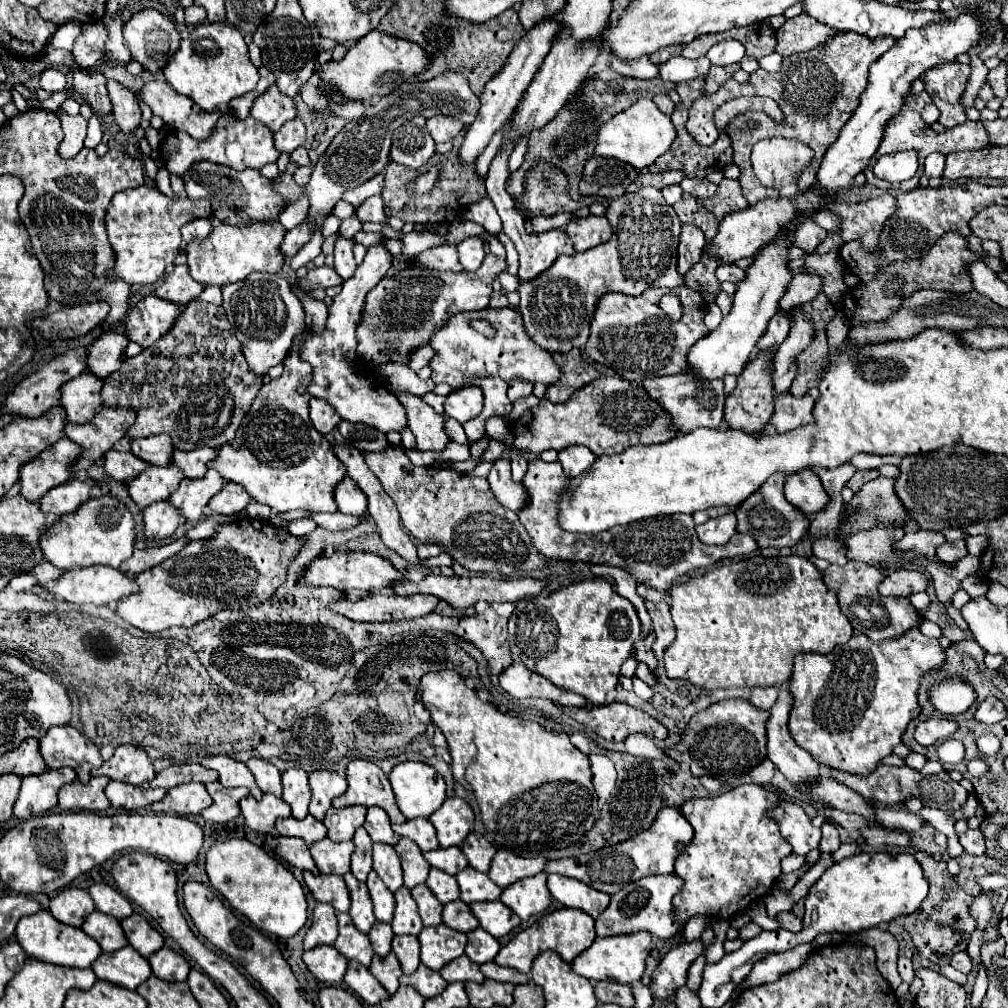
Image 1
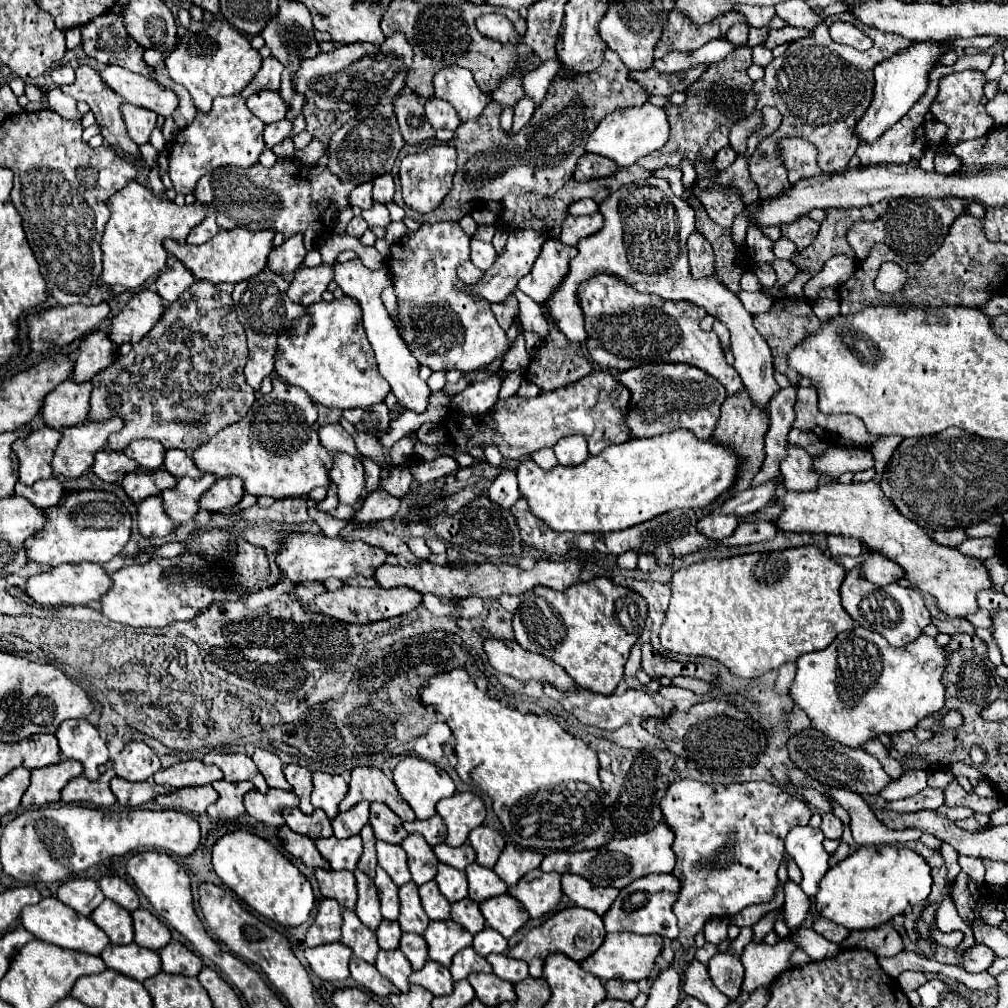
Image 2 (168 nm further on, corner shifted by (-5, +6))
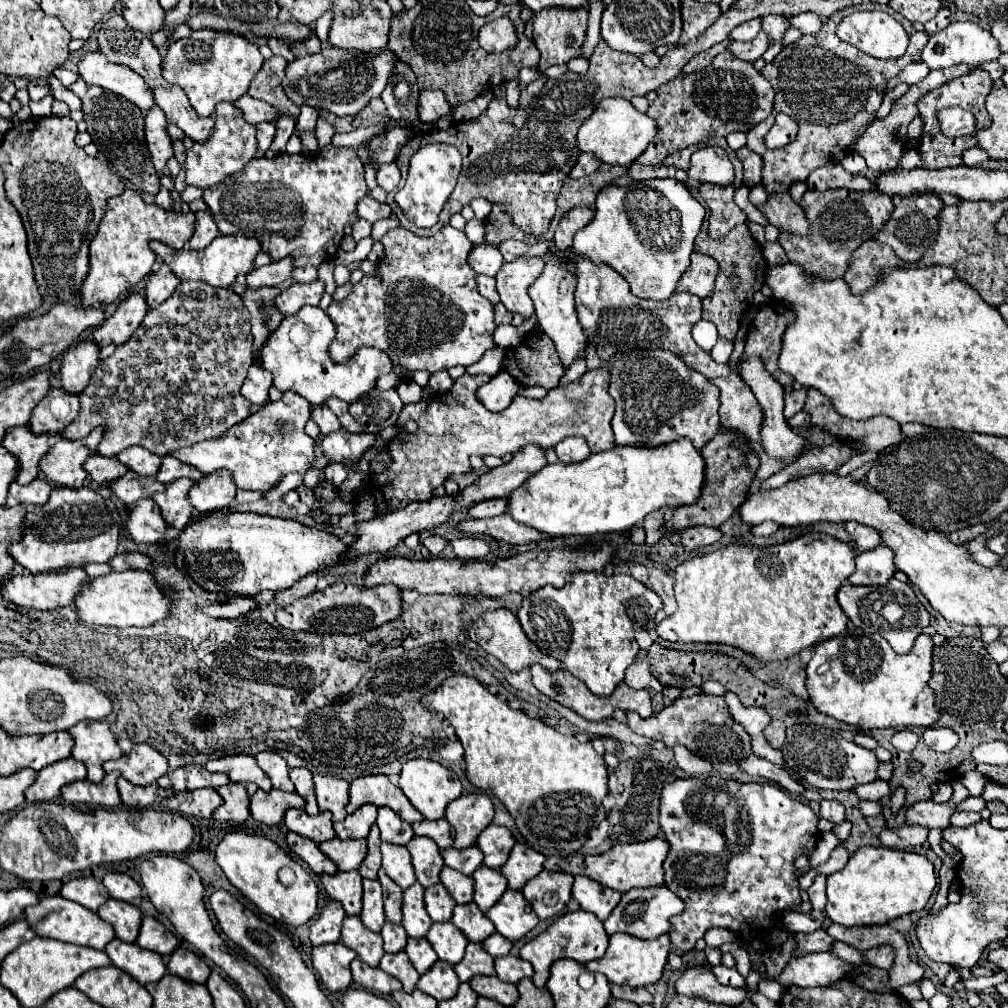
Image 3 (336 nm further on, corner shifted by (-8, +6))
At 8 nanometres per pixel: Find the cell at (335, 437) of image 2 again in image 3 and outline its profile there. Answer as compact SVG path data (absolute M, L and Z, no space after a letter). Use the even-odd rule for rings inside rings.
M318 405L318 407L312 407L312 413L310 413L312 421L320 427L322 435L328 435L332 431L338 431L342 425L338 421L338 417L326 407L326 405Z

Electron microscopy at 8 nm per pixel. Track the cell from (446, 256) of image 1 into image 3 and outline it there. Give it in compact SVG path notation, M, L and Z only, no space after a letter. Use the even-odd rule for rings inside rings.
M478 275L478 291L484 299L488 299L492 305L500 303L500 297L496 293L496 281L492 277L486 277L486 275Z

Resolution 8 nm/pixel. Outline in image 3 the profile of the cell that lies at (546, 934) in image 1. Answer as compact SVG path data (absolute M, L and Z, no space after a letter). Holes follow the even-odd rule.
M574 911L574 913L566 913L562 917L558 917L544 933L540 933L538 937L534 937L532 941L528 941L522 951L520 957L524 961L530 961L534 965L534 985L536 987L544 987L548 981L548 971L550 965L558 959L574 959L578 963L588 963L594 961L598 957L602 957L606 953L608 947L608 933L604 931L602 921L586 911Z

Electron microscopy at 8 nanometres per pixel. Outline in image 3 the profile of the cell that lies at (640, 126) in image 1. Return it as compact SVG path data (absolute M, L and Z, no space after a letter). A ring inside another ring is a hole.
M608 97L608 99L602 99L594 109L594 113L582 123L582 127L578 129L576 141L582 153L590 153L608 165L628 167L634 163L636 157L640 157L646 151L654 135L656 135L654 119L650 119L646 113L636 111L632 103L626 99Z

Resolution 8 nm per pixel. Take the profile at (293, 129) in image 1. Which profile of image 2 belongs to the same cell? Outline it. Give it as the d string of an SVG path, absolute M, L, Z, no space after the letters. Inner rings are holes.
M283 119L283 121L279 121L279 123L267 125L267 127L265 127L265 133L263 133L267 147L279 145L283 139L287 139L287 137L291 135L291 131L293 131L293 121L289 121L289 119Z

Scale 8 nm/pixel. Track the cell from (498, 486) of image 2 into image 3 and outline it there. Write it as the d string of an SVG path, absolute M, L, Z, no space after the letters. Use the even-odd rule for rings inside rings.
M486 499L480 503L474 503L468 509L468 515L474 519L482 519L482 517L496 517L506 513L506 499Z

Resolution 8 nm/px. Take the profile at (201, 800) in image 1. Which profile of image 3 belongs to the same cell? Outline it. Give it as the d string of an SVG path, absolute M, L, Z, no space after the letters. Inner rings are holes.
M194 789L194 791L182 791L174 793L166 799L166 807L174 813L186 815L186 817L202 817L210 819L212 813L222 805L222 797L216 793L216 789Z

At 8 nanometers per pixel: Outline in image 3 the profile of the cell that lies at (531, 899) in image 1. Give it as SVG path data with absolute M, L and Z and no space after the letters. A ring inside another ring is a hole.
M542 871L526 883L522 893L530 901L534 913L540 919L548 919L566 911L566 905L572 897L572 883L574 877L568 873Z

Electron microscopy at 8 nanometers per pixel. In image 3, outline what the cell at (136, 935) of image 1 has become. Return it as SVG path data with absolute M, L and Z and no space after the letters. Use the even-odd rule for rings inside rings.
M144 917L142 919L142 927L140 927L140 935L138 935L136 943L140 947L144 947L144 949L150 949L150 951L160 953L162 957L168 957L176 949L178 939L174 937L174 933L170 933L154 917Z

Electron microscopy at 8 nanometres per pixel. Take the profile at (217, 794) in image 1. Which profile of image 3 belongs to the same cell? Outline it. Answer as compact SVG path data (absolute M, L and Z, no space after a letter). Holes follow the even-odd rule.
M228 783L216 789L224 803L214 811L216 821L246 821L250 817L250 793L244 783Z

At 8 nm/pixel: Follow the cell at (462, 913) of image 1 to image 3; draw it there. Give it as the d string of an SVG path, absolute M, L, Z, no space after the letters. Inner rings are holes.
M476 903L456 905L452 923L468 937L468 941L476 941L476 943L484 941L496 931L494 923L490 923L490 919L478 909Z

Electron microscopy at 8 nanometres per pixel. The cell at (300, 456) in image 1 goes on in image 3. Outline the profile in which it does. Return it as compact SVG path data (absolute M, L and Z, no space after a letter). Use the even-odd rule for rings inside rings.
M286 391L280 401L264 405L260 411L248 415L242 423L230 427L222 437L182 447L170 455L200 469L204 475L218 469L228 469L236 487L240 489L268 491L276 487L286 473L296 471L304 475L308 471L314 459L314 439L304 431L308 419L310 403L306 403L306 399L302 399L298 393Z

